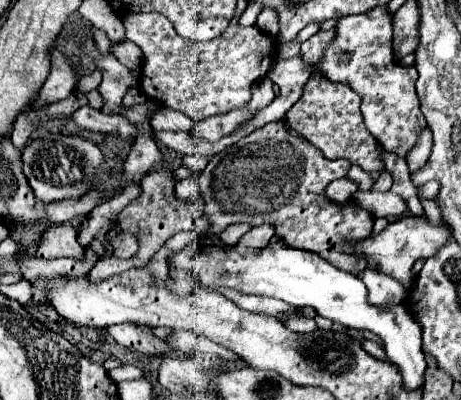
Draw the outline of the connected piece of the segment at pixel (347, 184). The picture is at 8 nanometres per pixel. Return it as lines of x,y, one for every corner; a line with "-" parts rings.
344,177
344,179
338,179
338,181
332,181
330,185
328,185
328,197
332,197
332,201
348,201
348,197
352,195
352,193
356,193
358,191
358,183
356,181
352,181
352,179
348,179
348,177

